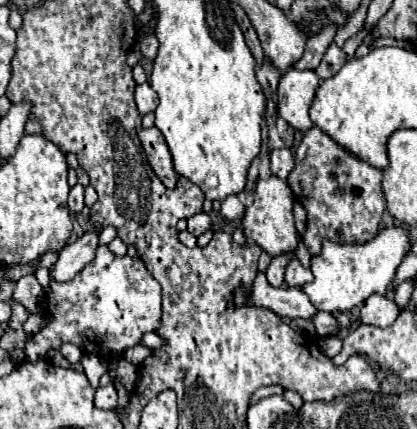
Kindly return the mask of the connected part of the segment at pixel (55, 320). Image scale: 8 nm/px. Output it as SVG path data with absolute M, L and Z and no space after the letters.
M98 246L96 250L96 258L86 264L70 282L56 282L50 278L50 284L44 288L44 312L48 314L46 320L48 324L38 332L28 336L26 346L24 346L24 354L26 360L36 362L38 358L44 358L48 354L48 350L60 350L60 346L64 342L76 344L82 352L88 354L98 354L104 360L120 360L124 356L124 350L142 344L142 336L146 332L154 332L160 326L160 286L156 282L156 278L146 270L144 262L136 256L130 258L126 256L116 256L108 250L108 246Z

